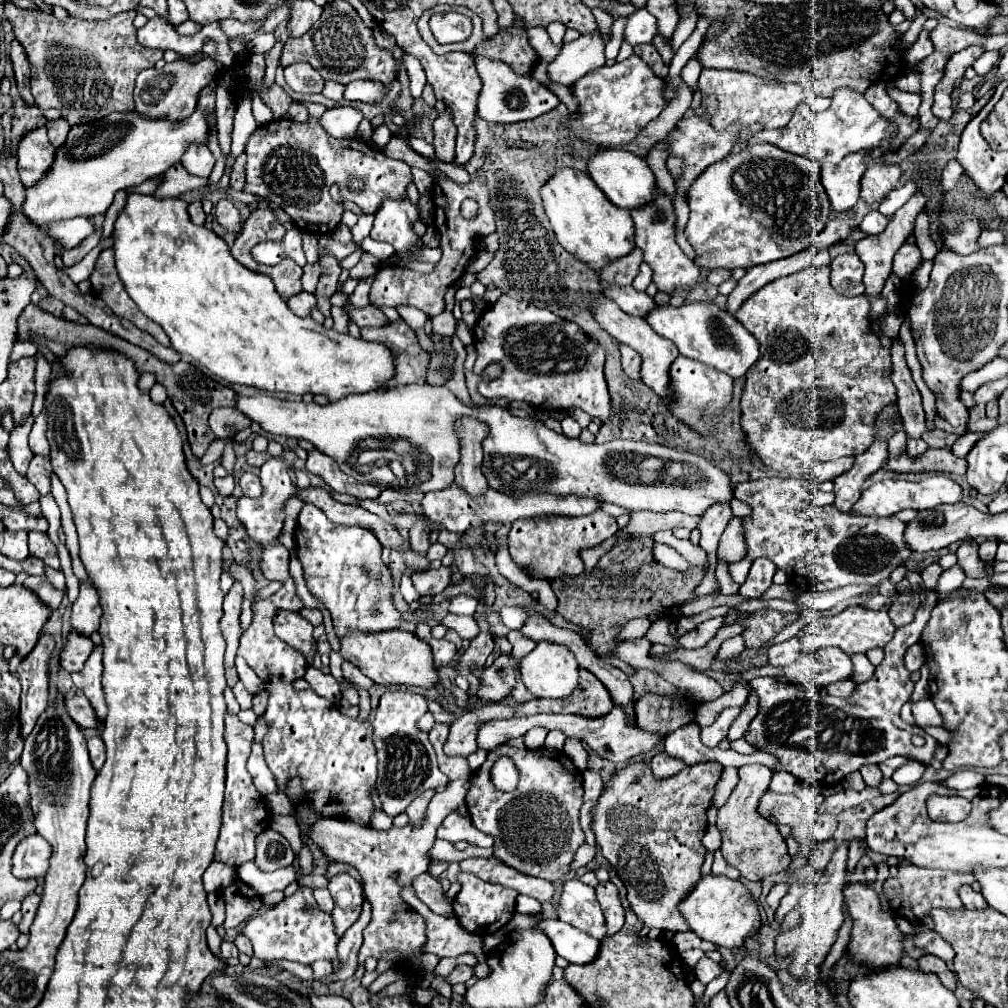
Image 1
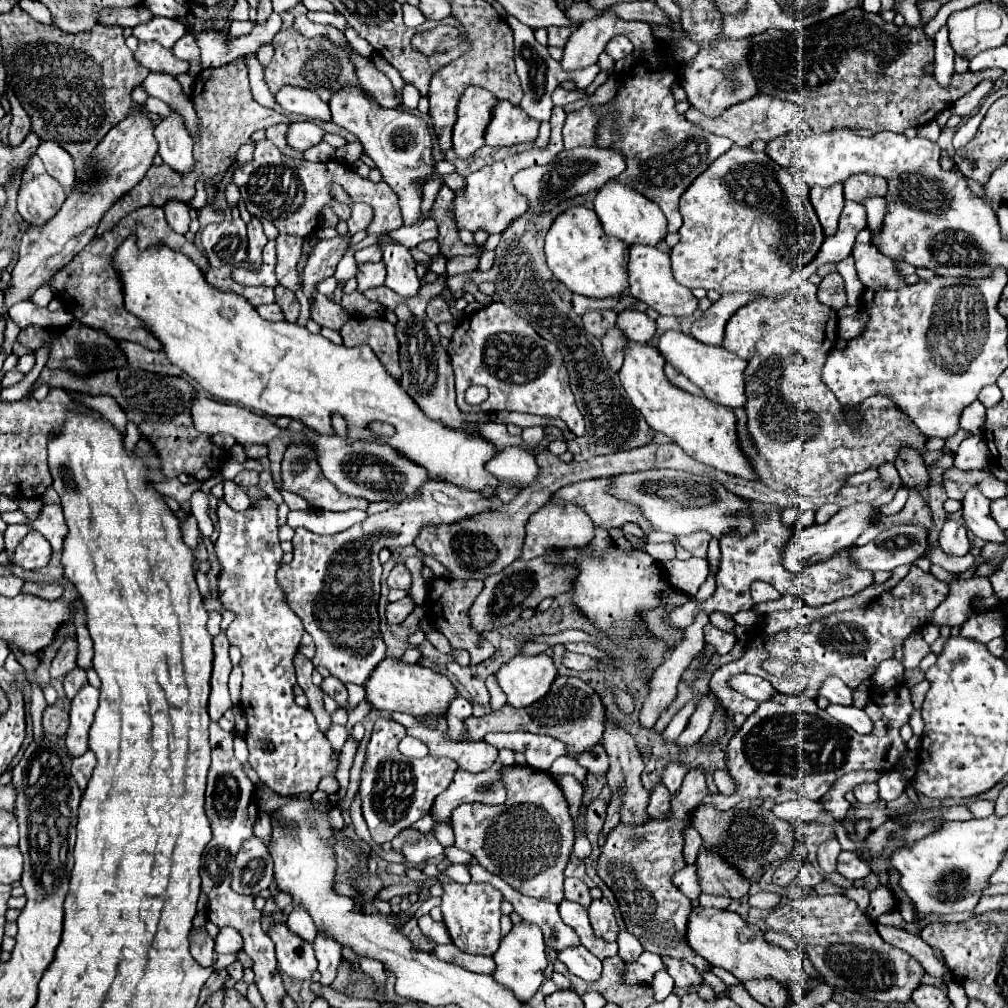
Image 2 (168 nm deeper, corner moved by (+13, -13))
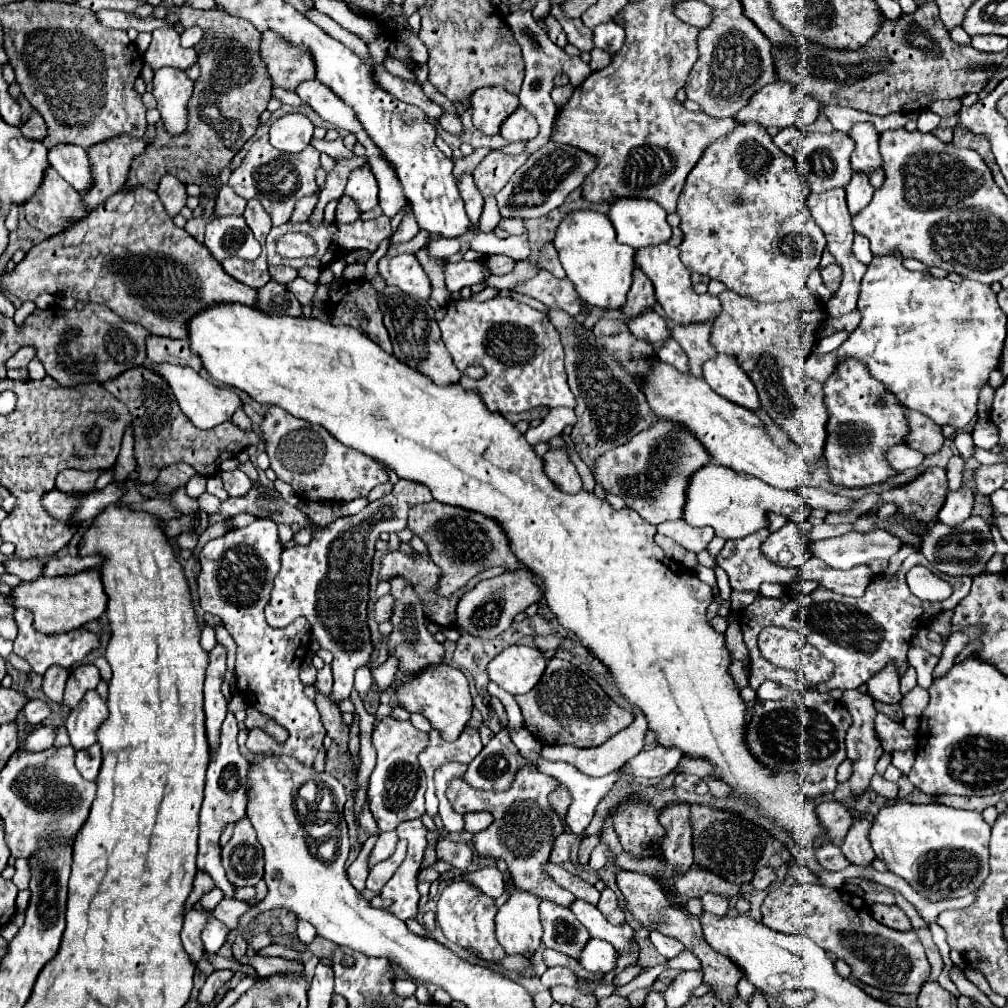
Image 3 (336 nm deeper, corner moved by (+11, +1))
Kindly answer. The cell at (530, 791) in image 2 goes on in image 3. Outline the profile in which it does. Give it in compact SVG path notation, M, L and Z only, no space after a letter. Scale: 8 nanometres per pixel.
M529 764L517 772L511 788L505 792L479 792L479 790L475 792L471 786L463 784L461 778L455 778L449 782L447 798L453 804L455 812L459 812L459 814L485 810L493 816L493 824L489 828L473 834L473 840L471 840L473 848L481 856L495 858L495 860L503 858L513 874L517 888L537 894L539 898L555 900L555 904L565 904L565 908L569 908L571 900L575 900L575 896L569 890L557 886L551 880L551 876L545 872L545 866L547 866L551 850L553 850L553 842L557 840L557 836L561 836L565 832L563 820L549 804L549 794L557 788L559 788L559 780L539 772L535 766Z

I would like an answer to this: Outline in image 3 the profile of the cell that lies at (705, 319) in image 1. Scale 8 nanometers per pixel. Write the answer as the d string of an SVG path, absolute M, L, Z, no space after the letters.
M717 354L715 358L707 360L703 364L703 378L719 396L733 400L747 410L757 410L761 406L751 378L731 354Z

